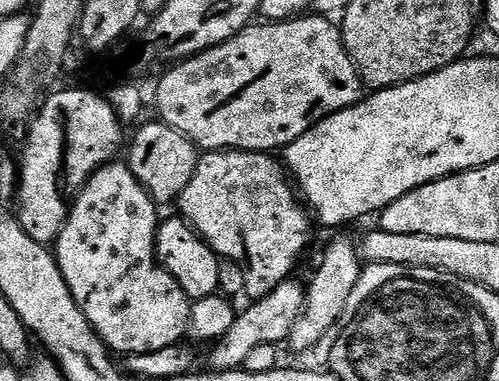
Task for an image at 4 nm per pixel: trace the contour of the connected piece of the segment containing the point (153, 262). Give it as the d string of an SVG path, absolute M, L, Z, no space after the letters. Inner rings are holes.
M109 163L80 188L54 246L70 295L116 355L162 351L188 332L188 296L156 259L156 213L158 207L127 164Z

